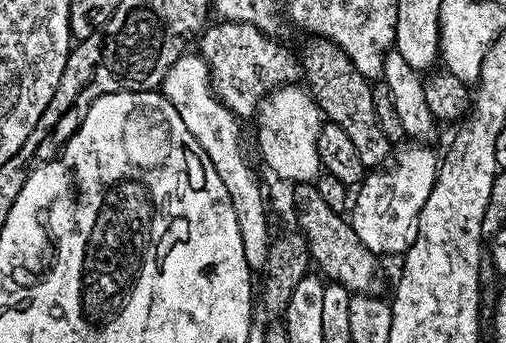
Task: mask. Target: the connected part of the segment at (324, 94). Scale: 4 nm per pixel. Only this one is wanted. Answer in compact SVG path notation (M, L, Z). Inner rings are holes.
M310 42L300 52L300 67L308 89L318 109L329 123L340 126L349 140L356 145L363 169L377 170L387 163L392 156L392 141L384 134L374 109L374 89L371 83L359 74L354 63L344 54L342 48L329 42Z

